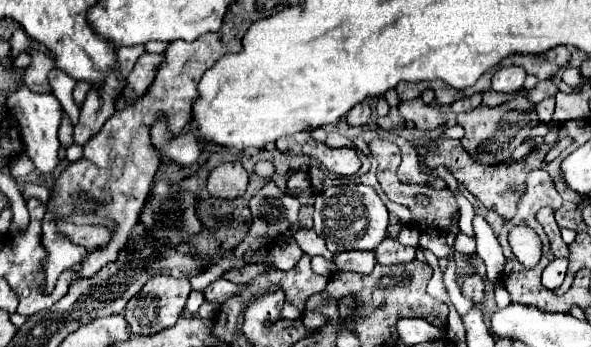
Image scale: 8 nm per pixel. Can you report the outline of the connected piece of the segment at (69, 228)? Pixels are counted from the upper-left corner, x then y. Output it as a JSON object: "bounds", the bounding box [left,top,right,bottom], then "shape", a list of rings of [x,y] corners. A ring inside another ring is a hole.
{"bounds":[61,221,111,251],"shape":[[[63,221],[61,231],[71,237],[71,241],[77,241],[79,245],[85,245],[89,251],[97,249],[99,245],[105,245],[111,237],[111,229],[105,225],[73,225]]]}

